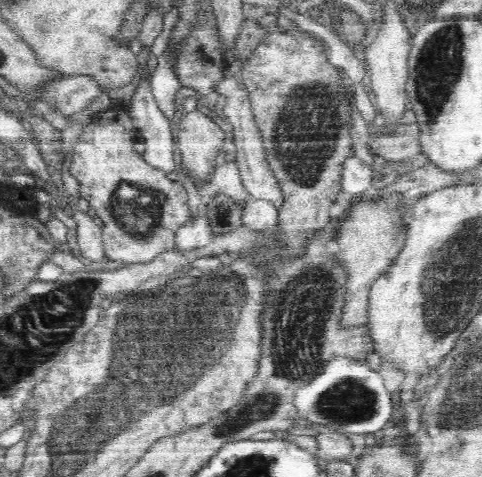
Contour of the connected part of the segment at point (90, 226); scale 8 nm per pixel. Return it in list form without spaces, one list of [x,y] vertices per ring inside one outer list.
[[[75,210],[73,219],[77,222],[78,246],[80,247],[82,255],[89,261],[96,263],[109,261],[110,259],[105,257],[105,253],[101,245],[101,224],[98,224],[97,220],[90,217],[86,211]]]

